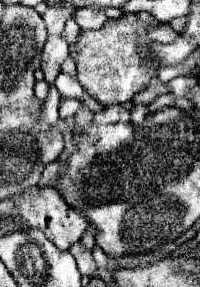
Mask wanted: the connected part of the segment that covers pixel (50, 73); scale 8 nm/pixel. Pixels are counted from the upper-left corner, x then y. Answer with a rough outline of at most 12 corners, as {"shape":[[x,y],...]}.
{"shape":[[63,36],[47,38],[41,56],[45,80],[53,84],[69,56]]}

